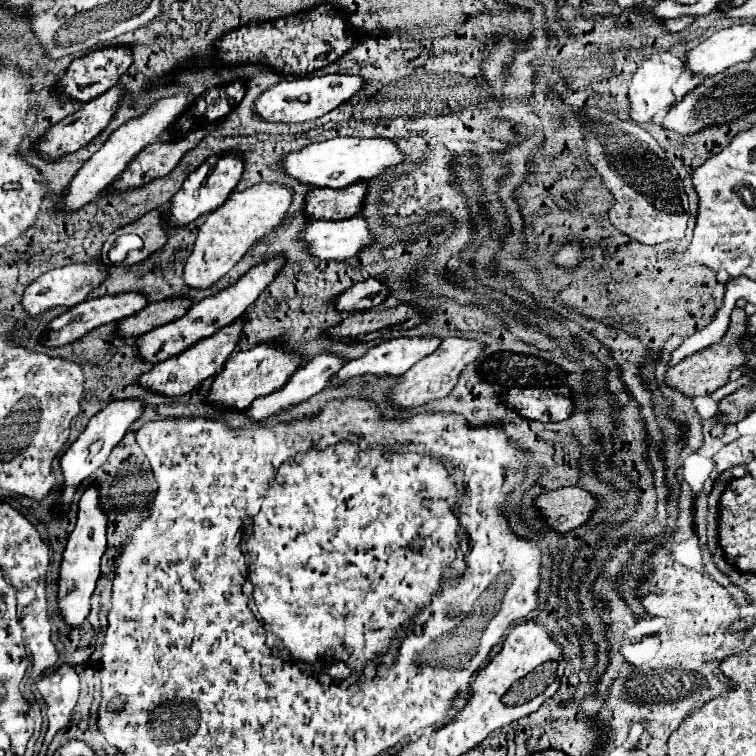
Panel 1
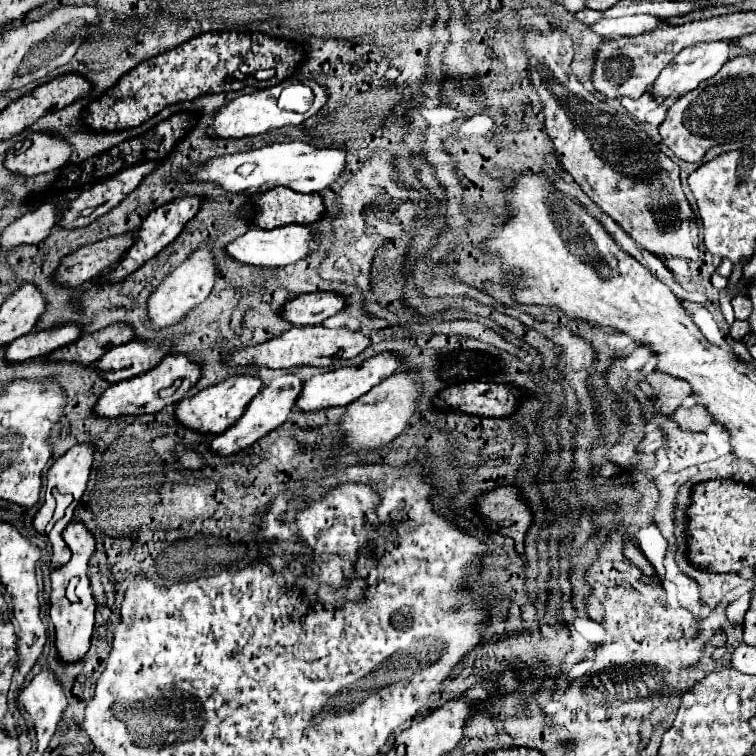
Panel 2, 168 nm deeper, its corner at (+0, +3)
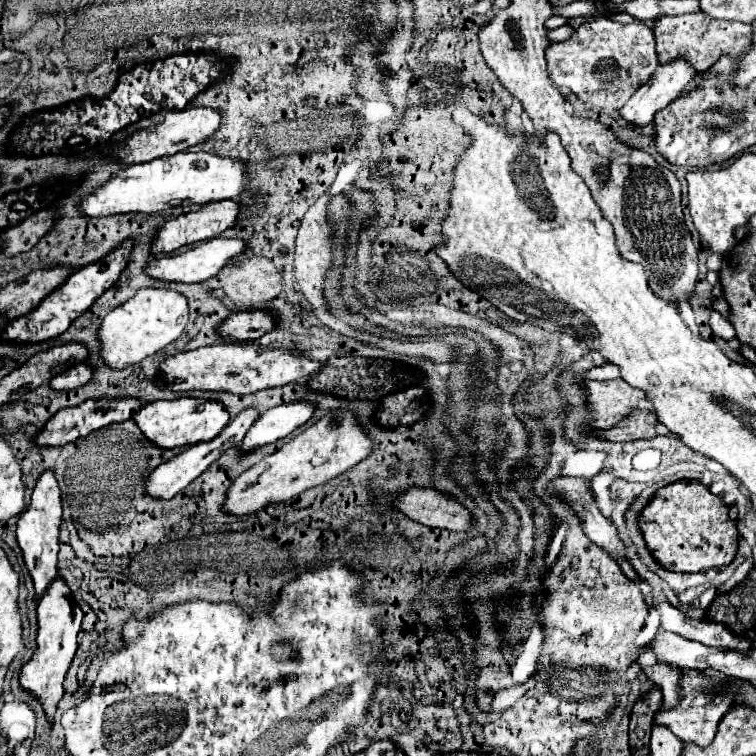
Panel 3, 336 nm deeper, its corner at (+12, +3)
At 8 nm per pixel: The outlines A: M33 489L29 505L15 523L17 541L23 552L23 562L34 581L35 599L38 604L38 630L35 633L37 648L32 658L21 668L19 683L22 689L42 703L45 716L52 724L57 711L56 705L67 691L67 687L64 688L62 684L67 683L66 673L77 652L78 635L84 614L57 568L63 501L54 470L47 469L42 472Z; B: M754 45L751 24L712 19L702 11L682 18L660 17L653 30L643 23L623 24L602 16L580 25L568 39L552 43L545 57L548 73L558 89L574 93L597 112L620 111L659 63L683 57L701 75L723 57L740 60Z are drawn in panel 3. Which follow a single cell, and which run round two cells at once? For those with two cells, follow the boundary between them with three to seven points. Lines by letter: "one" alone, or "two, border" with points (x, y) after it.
A: two, border (58, 575), (51, 580), (36, 600)
B: two, border (653, 30), (655, 49), (659, 62)

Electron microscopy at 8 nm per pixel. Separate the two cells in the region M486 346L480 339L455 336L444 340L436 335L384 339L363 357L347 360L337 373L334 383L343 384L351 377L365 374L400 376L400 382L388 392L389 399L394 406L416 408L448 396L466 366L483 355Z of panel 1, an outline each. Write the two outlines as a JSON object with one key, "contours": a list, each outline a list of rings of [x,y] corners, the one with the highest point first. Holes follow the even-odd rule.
{"contours":[[[[424,335],[418,337],[394,337],[393,339],[384,339],[378,345],[374,345],[366,355],[360,358],[353,358],[345,362],[344,367],[340,368],[337,373],[334,383],[343,384],[351,377],[364,376],[371,374],[376,376],[402,376],[408,369],[414,366],[415,363],[428,357],[440,347],[443,340],[436,335]]],[[[446,337],[434,353],[415,363],[411,369],[408,369],[401,376],[397,386],[388,392],[391,403],[394,406],[416,408],[417,406],[424,406],[429,402],[445,398],[456,386],[466,366],[478,359],[480,355],[483,355],[486,346],[480,339],[476,338]]]]}

